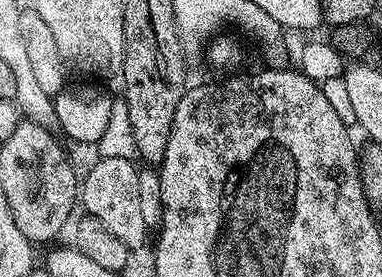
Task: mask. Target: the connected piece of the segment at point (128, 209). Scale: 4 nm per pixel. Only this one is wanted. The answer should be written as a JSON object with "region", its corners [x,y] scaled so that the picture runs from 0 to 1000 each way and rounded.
{"region":[[[264,567],[254,581],[215,657],[215,744],[223,740],[220,758],[230,773],[264,791],[285,834],[327,874],[343,903],[359,906],[390,845],[382,787],[374,780],[374,747],[366,736],[366,614],[332,570]]]}

